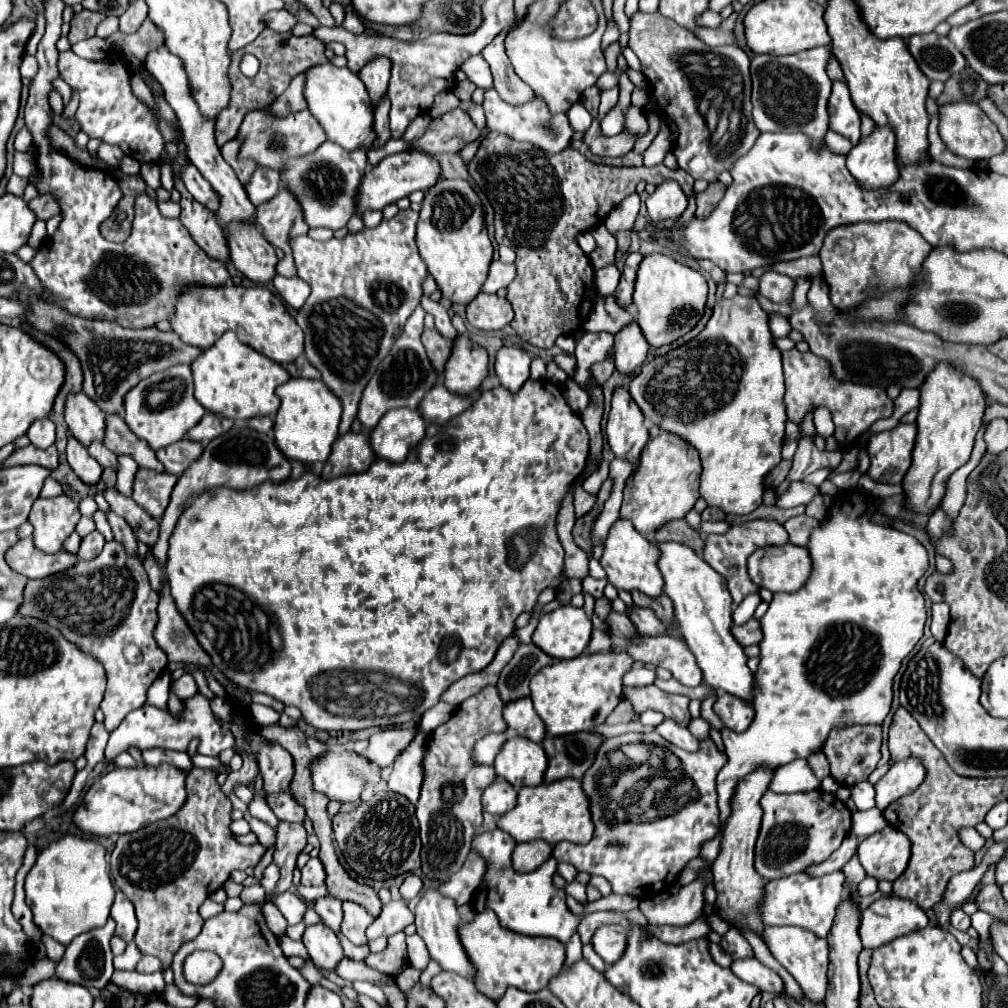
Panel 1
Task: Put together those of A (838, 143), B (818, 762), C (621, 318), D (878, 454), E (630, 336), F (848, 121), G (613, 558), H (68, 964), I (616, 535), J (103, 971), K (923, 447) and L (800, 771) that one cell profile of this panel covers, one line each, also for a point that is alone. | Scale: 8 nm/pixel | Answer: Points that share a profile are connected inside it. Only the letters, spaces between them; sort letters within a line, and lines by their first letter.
A
B
C
D
E
F
G I
H J
K
L

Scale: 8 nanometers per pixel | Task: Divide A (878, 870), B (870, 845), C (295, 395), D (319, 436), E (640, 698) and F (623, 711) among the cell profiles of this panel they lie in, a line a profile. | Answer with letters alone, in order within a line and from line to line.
A B
C D
E
F

